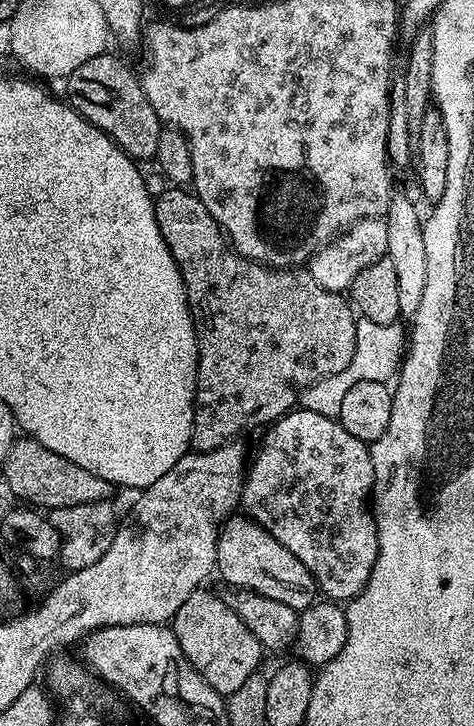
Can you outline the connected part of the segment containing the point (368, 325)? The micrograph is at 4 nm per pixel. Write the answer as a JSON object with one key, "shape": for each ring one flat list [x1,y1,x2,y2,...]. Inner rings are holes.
{"shape":[[361,319,358,324,358,335,354,346,354,358,350,358,350,366,333,376,322,378,309,388,303,388,298,401,299,407,314,410,314,414,322,414,333,418,339,417,342,410,342,398,346,398,346,390,354,386,354,382,382,382,388,384,397,375,406,351,406,332,400,329,399,323,379,324]]}

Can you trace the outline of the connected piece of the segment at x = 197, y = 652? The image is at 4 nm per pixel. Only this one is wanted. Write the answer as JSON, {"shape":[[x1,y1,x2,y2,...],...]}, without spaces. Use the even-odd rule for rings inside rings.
{"shape":[[197,590,178,606,176,615,170,621,172,633,178,638,178,646,182,646,182,654,214,686,214,690,222,697,228,697,246,682,246,678,257,675,262,654,261,643,246,628,246,623,238,618,238,614,228,605,222,595]]}

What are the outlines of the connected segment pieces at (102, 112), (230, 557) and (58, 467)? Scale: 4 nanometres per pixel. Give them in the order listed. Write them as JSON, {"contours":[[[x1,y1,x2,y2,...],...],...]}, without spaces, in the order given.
{"contours":[[[103,54,82,62,66,79,67,103,71,104,85,120,102,130,127,156,137,162,151,161,158,150,162,125,150,98,146,98,140,76,132,73,122,61,111,54]],[[233,514,220,526,216,543,216,572,233,589,248,589,297,610,309,608,318,596,316,579,262,525,244,514]],[[21,435,12,443,6,458,2,461,2,468,9,490,20,499,17,501,40,510,82,506,86,502,113,499,114,486,106,482,106,478,98,478,90,474,90,470,82,470,82,466,70,462,70,458,62,458,62,454,54,454,54,450,46,450,42,442,33,440,31,436]]]}

